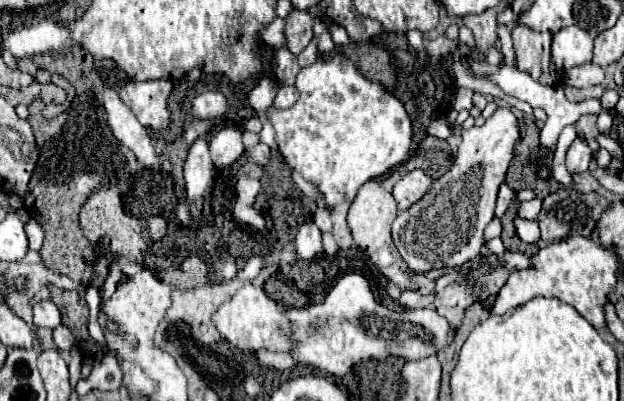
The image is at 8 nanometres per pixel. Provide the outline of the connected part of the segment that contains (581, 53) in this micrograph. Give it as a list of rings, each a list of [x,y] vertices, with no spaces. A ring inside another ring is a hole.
[[[578,26],[562,28],[552,38],[552,60],[562,68],[570,70],[574,66],[586,64],[592,60],[594,38],[588,30]]]

